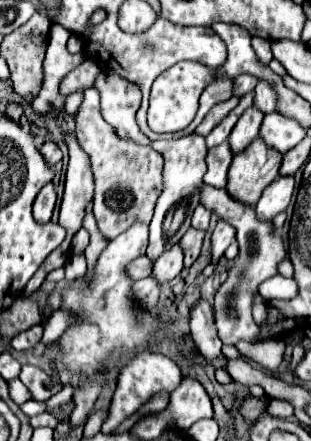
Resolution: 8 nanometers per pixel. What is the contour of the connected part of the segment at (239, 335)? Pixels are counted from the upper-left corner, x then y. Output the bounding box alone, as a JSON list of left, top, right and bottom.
[200,185,288,345]

